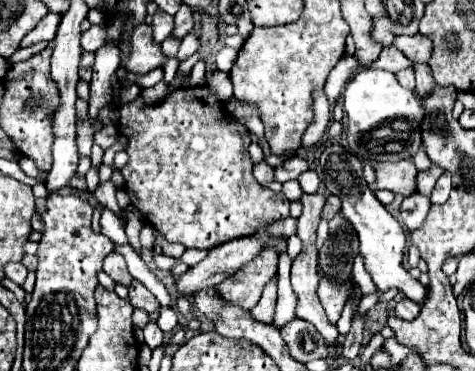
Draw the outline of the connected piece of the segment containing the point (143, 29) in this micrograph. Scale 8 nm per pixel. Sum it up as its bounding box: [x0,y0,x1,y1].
[122,24,166,74]

